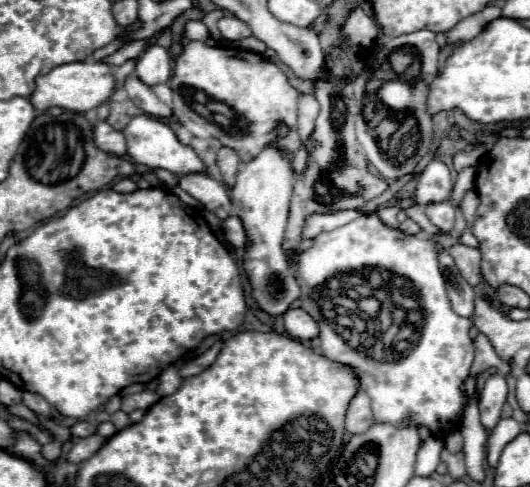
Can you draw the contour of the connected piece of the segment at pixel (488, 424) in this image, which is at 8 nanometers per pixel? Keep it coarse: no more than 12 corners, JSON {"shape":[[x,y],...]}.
{"shape":[[492,375],[480,393],[480,421],[492,431],[500,421],[508,387]]}

